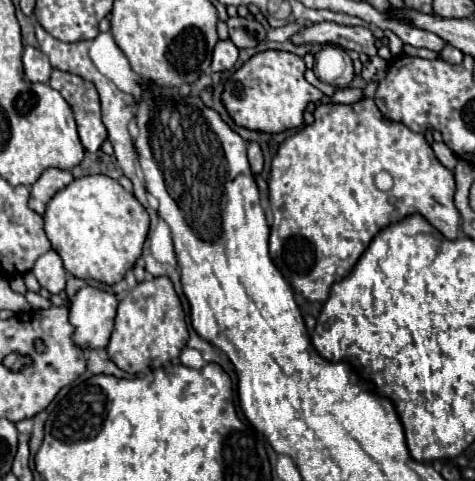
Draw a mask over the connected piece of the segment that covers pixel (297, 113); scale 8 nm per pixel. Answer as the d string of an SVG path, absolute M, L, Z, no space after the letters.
M256 53L236 73L230 75L222 93L222 103L238 127L262 133L282 133L286 129L296 129L302 125L302 115L308 103L318 103L318 99L322 97L322 93L304 79L304 71L306 65L302 57L294 53Z

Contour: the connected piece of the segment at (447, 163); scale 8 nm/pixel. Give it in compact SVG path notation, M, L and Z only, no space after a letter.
M432 143L432 149L434 149L438 161L440 161L444 167L448 167L450 171L456 167L458 159L456 159L456 155L454 155L454 153L444 145L444 143Z

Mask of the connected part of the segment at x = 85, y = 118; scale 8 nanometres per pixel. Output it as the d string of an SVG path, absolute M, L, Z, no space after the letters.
M54 69L48 85L56 89L72 107L84 149L96 153L106 141L106 127L100 117L100 97L94 83L84 81L78 75Z

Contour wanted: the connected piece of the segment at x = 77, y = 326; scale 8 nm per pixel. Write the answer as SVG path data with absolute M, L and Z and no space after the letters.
M82 287L76 297L70 301L70 323L74 327L74 343L80 349L104 349L108 345L112 327L114 327L114 317L116 317L116 307L118 307L118 297L106 291L100 291L96 287Z

